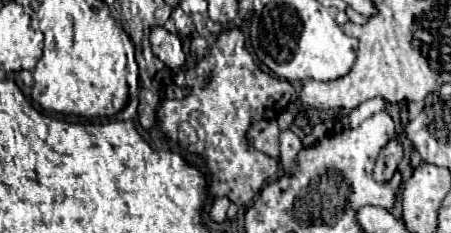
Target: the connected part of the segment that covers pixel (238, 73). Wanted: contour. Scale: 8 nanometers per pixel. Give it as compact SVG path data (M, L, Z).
M228 29L224 33L218 35L218 39L210 45L208 53L190 69L182 69L180 73L174 75L174 83L182 89L188 91L188 95L184 99L172 99L172 101L164 101L158 109L158 119L160 119L160 131L164 133L164 137L172 143L178 145L190 153L200 155L206 161L206 167L210 171L210 197L212 199L220 199L220 197L228 197L232 203L246 207L254 195L258 195L262 191L262 187L266 185L266 181L278 171L278 161L256 151L254 147L248 145L246 141L246 131L250 127L252 121L262 119L264 113L268 109L272 109L274 113L280 113L282 109L286 109L286 105L294 103L298 99L294 87L280 77L272 77L268 73L264 73L252 59L252 55L246 51L246 39L242 35L240 29Z

